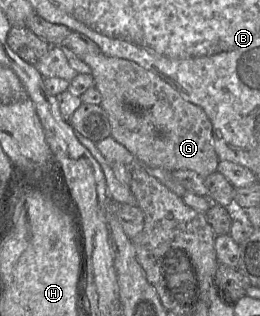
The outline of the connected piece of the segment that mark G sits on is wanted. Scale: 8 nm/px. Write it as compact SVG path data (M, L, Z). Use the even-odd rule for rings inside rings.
M103 53L78 56L92 69L95 87L102 96L111 136L145 167L167 171L192 170L206 178L218 169L213 128L205 111L185 100L168 82L139 64Z

